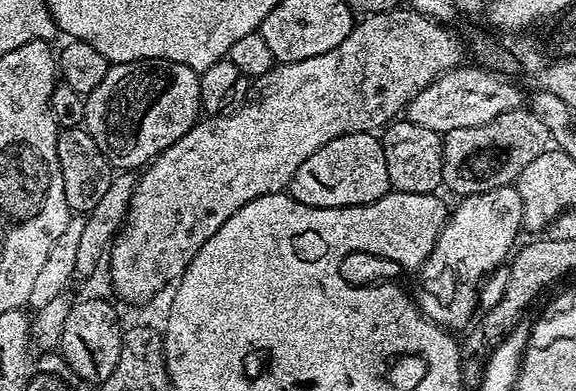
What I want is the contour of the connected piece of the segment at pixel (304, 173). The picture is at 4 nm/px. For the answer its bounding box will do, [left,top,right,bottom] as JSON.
[289,131,391,207]

